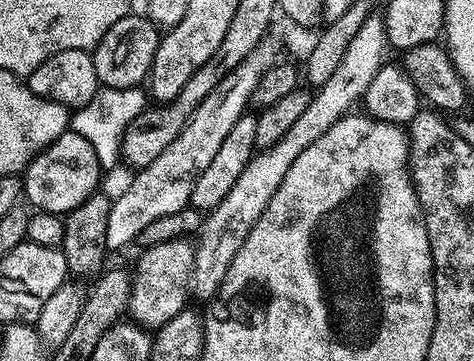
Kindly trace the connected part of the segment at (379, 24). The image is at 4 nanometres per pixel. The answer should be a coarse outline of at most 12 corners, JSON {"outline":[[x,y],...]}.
{"outline":[[366,18],[340,68],[259,149],[196,235],[187,293],[217,295],[228,264],[308,144],[380,72],[385,21]]}

